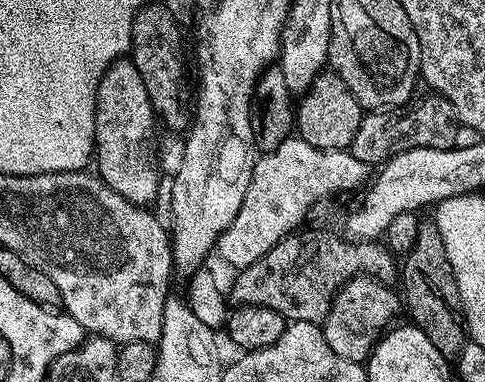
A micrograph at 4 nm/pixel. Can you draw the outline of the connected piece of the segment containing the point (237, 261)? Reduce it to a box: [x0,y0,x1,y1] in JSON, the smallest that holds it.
[216,137,370,270]

